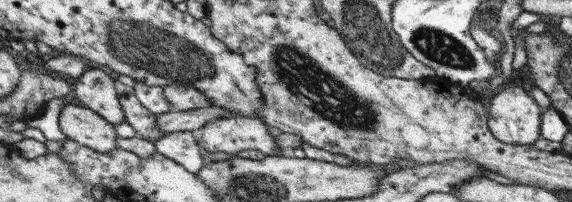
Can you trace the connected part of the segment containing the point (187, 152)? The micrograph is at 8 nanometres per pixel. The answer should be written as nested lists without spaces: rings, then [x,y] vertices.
[[[188,131],[170,132],[154,142],[154,149],[160,155],[178,163],[185,171],[196,174],[203,166],[198,145]]]

